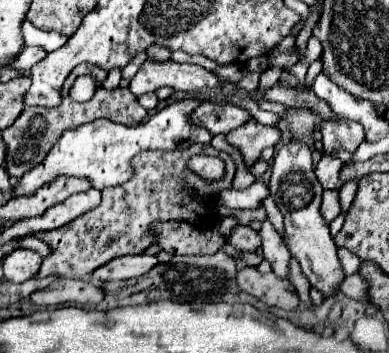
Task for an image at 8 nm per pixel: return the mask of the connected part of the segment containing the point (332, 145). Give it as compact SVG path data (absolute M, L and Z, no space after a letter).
M352 120L322 122L320 132L322 132L322 146L326 154L332 154L336 150L354 152L364 142L362 124L352 122Z

